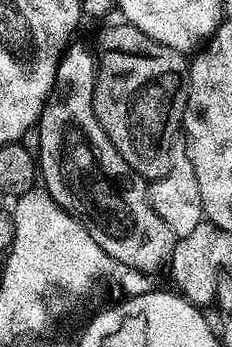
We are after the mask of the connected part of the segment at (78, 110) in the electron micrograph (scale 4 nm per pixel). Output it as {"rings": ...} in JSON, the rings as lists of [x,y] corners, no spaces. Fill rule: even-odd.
{"rings":[[[72,43],[63,53],[55,75],[55,85],[51,87],[51,96],[39,115],[37,125],[40,132],[37,168],[41,173],[41,184],[74,220],[79,220],[81,226],[85,226],[89,238],[93,238],[93,242],[97,242],[97,246],[101,246],[105,254],[109,254],[126,268],[155,274],[162,264],[164,267],[170,261],[177,237],[175,231],[157,214],[157,210],[153,210],[148,181],[131,171],[125,158],[117,154],[117,146],[109,142],[101,122],[97,122],[93,106],[96,67],[96,53],[92,49],[90,52],[83,44]]]}

